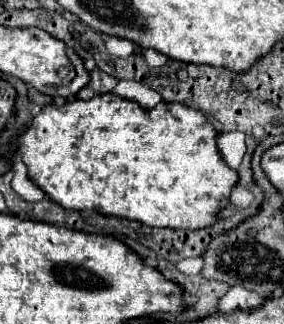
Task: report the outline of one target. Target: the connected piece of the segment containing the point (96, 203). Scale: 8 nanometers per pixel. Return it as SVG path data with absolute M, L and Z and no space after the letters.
M106 93L106 95L96 95L90 101L68 101L62 107L56 105L46 105L32 121L32 127L26 129L26 133L20 133L16 139L18 151L22 153L22 161L28 167L28 175L30 179L34 179L34 183L38 187L42 187L42 191L56 201L58 205L66 207L66 209L74 209L74 211L84 211L84 209L92 209L98 211L102 215L116 215L116 217L124 217L130 221L138 221L142 225L150 225L150 227L170 227L170 229L204 229L216 223L214 215L220 213L220 201L230 197L232 187L238 181L238 173L234 169L230 169L224 159L218 153L218 131L214 129L214 125L200 115L198 109L194 107L186 107L182 103L158 103L152 109L142 109L136 101L128 101L122 99L114 93Z

